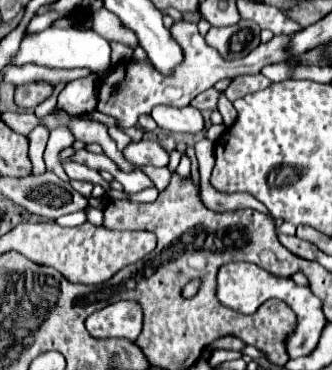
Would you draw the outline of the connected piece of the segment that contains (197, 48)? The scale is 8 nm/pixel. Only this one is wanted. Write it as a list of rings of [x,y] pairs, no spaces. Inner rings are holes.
[[[176,21],[170,27],[170,35],[172,39],[182,47],[182,63],[174,67],[174,71],[170,75],[162,75],[152,63],[134,63],[134,61],[126,61],[120,63],[118,67],[114,67],[102,81],[100,81],[100,89],[98,89],[98,111],[114,117],[116,119],[116,127],[118,129],[130,129],[136,127],[138,117],[146,115],[152,111],[152,107],[156,105],[174,105],[174,107],[186,107],[190,105],[190,101],[210,89],[216,81],[220,79],[232,79],[234,75],[254,75],[258,73],[264,65],[270,63],[280,63],[280,61],[290,61],[292,57],[286,53],[286,43],[290,41],[290,35],[280,35],[270,39],[268,43],[260,43],[246,59],[238,59],[238,61],[226,61],[218,55],[218,51],[214,51],[214,47],[206,45],[204,37],[198,33],[196,23],[192,21]]]

